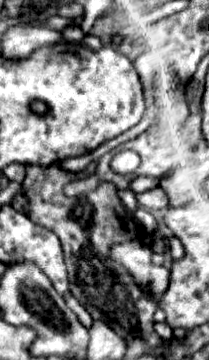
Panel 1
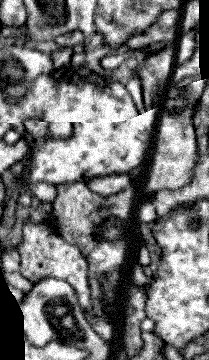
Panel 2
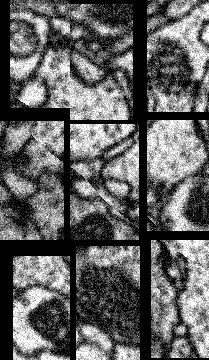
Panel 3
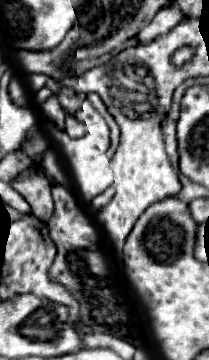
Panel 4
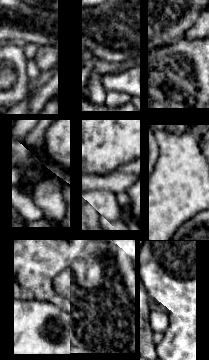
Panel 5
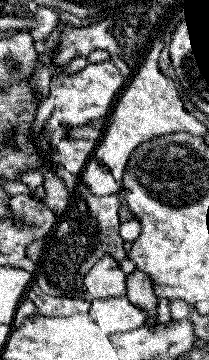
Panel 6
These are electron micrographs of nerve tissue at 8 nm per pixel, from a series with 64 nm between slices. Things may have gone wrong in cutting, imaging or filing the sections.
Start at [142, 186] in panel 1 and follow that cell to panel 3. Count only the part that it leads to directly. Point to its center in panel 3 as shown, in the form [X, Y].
[117, 188]

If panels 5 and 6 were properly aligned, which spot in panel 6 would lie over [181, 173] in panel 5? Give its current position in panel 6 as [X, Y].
[141, 96]

